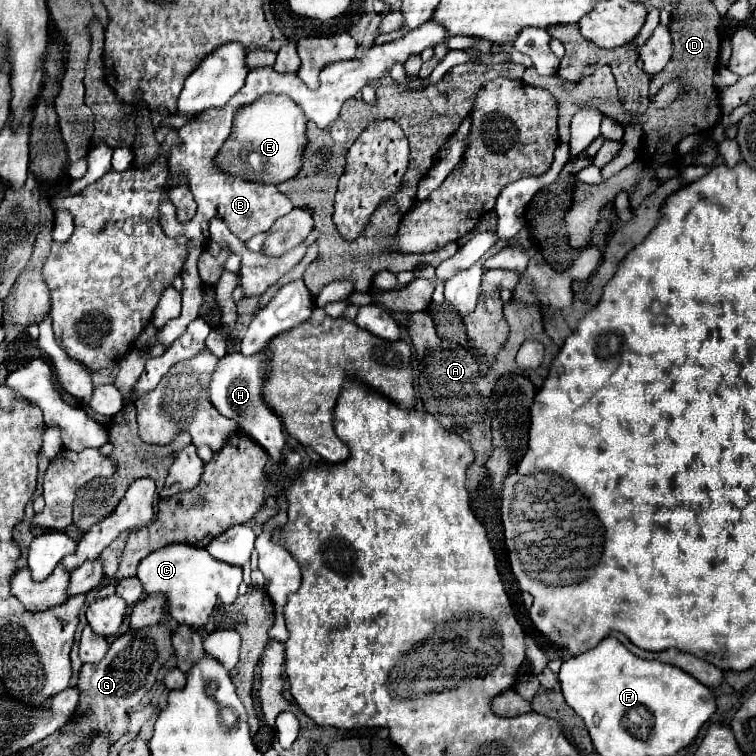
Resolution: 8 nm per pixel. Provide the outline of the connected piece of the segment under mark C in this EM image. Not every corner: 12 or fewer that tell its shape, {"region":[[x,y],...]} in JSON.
{"region":[[169,544],[141,560],[145,594],[201,628],[235,602],[243,574],[205,548]]}

